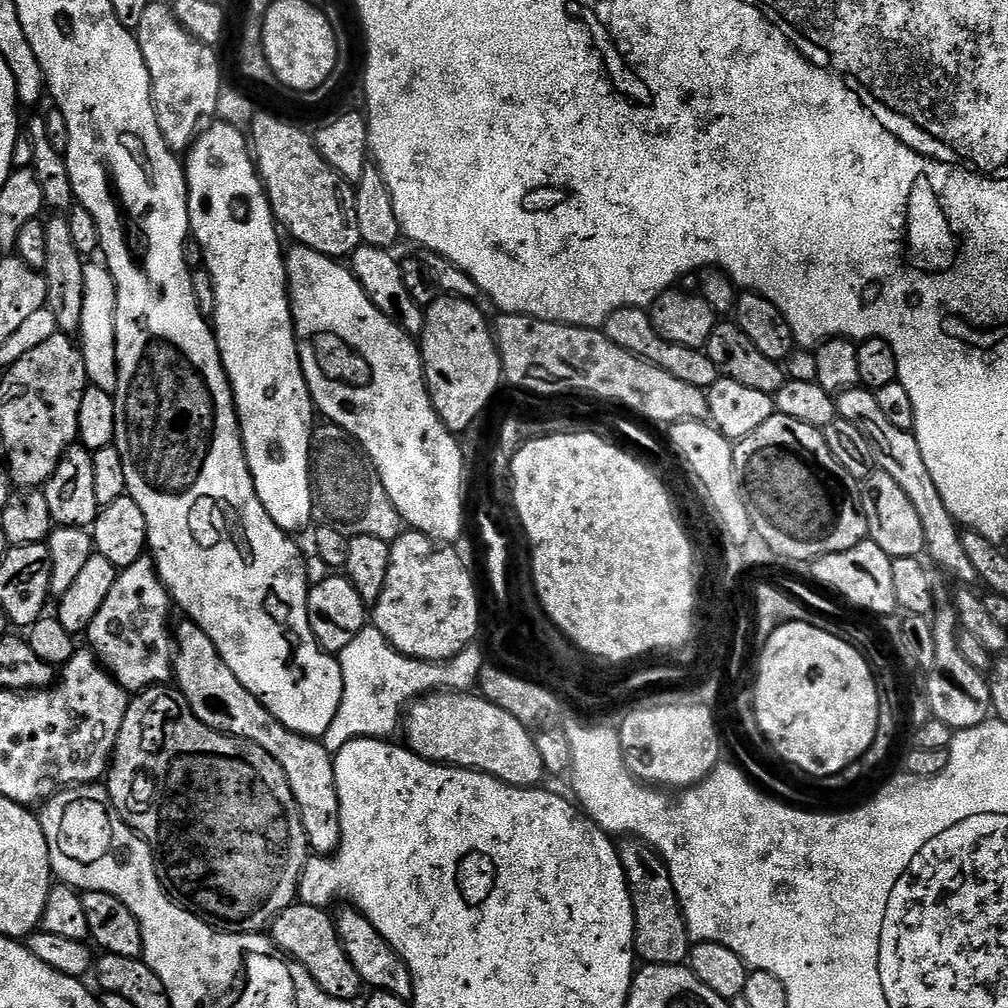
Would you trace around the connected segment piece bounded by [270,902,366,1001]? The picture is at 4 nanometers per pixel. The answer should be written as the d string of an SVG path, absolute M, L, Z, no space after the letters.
M294 902L282 914L278 914L270 925L270 939L285 956L308 971L310 978L322 986L322 990L330 998L355 1001L360 991L365 991L365 984L354 970L354 962L342 950L342 942L338 938L336 922L331 911L318 906L306 906Z

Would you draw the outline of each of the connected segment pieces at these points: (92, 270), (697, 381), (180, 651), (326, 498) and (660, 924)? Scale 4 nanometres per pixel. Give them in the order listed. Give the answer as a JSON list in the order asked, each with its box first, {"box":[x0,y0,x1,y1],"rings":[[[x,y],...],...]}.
[{"box":[78,262,120,393],"rings":[[[88,262],[86,274],[86,298],[82,298],[82,322],[78,333],[78,347],[84,356],[84,365],[91,387],[115,393],[120,377],[116,364],[116,283],[103,263]]]},{"box":[602,306,721,390],"rings":[[[625,306],[614,310],[614,314],[605,318],[602,331],[606,338],[610,338],[610,342],[614,342],[614,346],[622,346],[622,350],[626,350],[642,360],[648,360],[654,366],[666,370],[666,374],[674,374],[674,378],[687,382],[689,386],[698,386],[706,390],[710,386],[714,386],[714,382],[721,377],[714,362],[710,362],[707,351],[675,344],[662,338],[662,334],[658,334],[658,330],[654,330],[651,315],[643,307]]]},{"box":[174,618,342,854],"rings":[[[187,618],[181,619],[181,624],[178,623],[175,625],[174,628],[174,684],[175,687],[178,689],[181,696],[186,698],[186,702],[190,706],[190,710],[204,723],[206,726],[210,726],[216,732],[223,732],[225,736],[235,736],[237,740],[248,740],[251,744],[257,744],[258,746],[262,746],[262,750],[266,750],[266,754],[270,754],[270,758],[274,758],[274,762],[278,762],[278,766],[282,766],[282,770],[286,774],[286,782],[290,782],[290,794],[294,794],[294,802],[298,806],[298,814],[300,815],[300,821],[302,822],[302,830],[306,834],[306,838],[308,839],[308,846],[309,849],[313,853],[316,854],[331,854],[336,851],[337,848],[340,846],[340,839],[342,838],[342,818],[340,817],[340,803],[338,802],[338,786],[336,785],[336,775],[334,774],[334,766],[336,765],[333,753],[330,753],[324,749],[323,743],[319,739],[313,738],[311,736],[303,736],[302,734],[298,734],[294,730],[290,730],[286,726],[282,726],[282,722],[278,722],[278,718],[274,718],[274,714],[270,714],[270,710],[266,710],[266,706],[262,706],[262,702],[258,702],[258,698],[254,698],[254,694],[250,694],[250,690],[246,690],[246,686],[242,686],[242,682],[238,682],[238,678],[234,678],[234,670],[230,670],[230,666],[226,666],[226,662],[218,655],[216,652],[216,647],[214,646],[214,642],[210,642],[210,638],[206,634],[206,630],[202,630],[201,628],[196,625],[193,620],[189,620]]]},{"box":[310,422,406,541],"rings":[[[331,422],[321,423],[319,425],[319,435],[312,441],[312,450],[310,453],[310,475],[312,477],[312,507],[315,515],[319,517],[323,523],[336,528],[339,532],[353,536],[373,536],[374,538],[382,538],[386,541],[397,540],[400,533],[405,531],[406,525],[401,520],[398,510],[394,506],[394,502],[390,502],[390,494],[386,494],[386,486],[382,486],[382,478],[378,478],[376,467],[372,465],[372,461],[364,455],[363,448],[355,442],[349,442],[347,439],[339,440],[337,435],[338,429]]]},{"box":[618,838,690,965],"rings":[[[624,838],[619,841],[618,851],[622,870],[626,874],[628,893],[634,910],[634,952],[644,959],[645,965],[671,964],[683,965],[690,951],[688,927],[684,921],[684,912],[680,909],[678,894],[672,885],[666,862],[650,845],[639,838]]]}]

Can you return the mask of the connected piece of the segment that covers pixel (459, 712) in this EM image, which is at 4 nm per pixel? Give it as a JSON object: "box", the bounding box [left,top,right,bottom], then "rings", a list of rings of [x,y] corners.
{"box":[402,690,546,788],"rings":[[[441,690],[413,700],[402,717],[407,747],[435,764],[485,772],[515,788],[537,787],[546,773],[529,725],[518,722],[514,714],[506,714],[483,696],[472,694],[468,690]]]}

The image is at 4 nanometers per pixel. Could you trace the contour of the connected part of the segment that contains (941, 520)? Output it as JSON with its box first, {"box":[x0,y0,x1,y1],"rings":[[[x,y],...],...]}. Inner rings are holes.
{"box":[835,386,977,585],"rings":[[[857,386],[840,392],[835,397],[837,417],[850,422],[850,426],[855,426],[862,433],[866,442],[870,442],[877,469],[890,474],[890,478],[894,478],[894,482],[902,486],[906,498],[910,498],[914,511],[922,522],[924,552],[927,559],[932,559],[938,567],[945,568],[950,575],[957,576],[961,585],[975,585],[977,579],[974,565],[970,563],[970,558],[966,558],[966,550],[962,550],[961,525],[957,524],[950,510],[946,510],[946,502],[942,502],[942,494],[938,494],[938,486],[934,486],[934,478],[930,478],[930,470],[926,470],[926,461],[922,459],[922,450],[918,450],[915,435],[906,430],[898,430],[898,426],[894,426],[882,415],[882,409],[878,407],[878,398],[871,388]]]}

